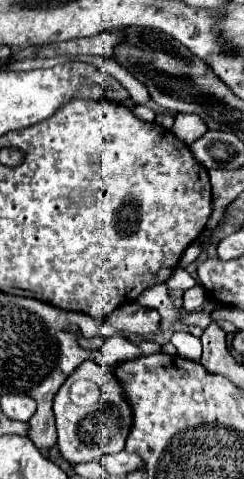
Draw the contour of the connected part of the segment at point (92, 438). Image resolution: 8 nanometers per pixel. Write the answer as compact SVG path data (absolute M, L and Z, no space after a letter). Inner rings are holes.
M93 359L81 363L73 375L67 377L67 381L61 385L59 393L55 395L53 401L53 411L55 411L55 419L57 419L57 447L61 451L61 455L69 461L69 463L85 463L85 461L93 461L99 459L105 453L115 453L121 451L125 447L125 439L129 435L129 427L131 427L131 407L123 395L123 387L121 383L115 379L113 371L109 367L103 367L99 363L95 363ZM77 379L89 379L93 383L97 383L101 397L95 405L91 407L79 407L69 399L69 389Z

